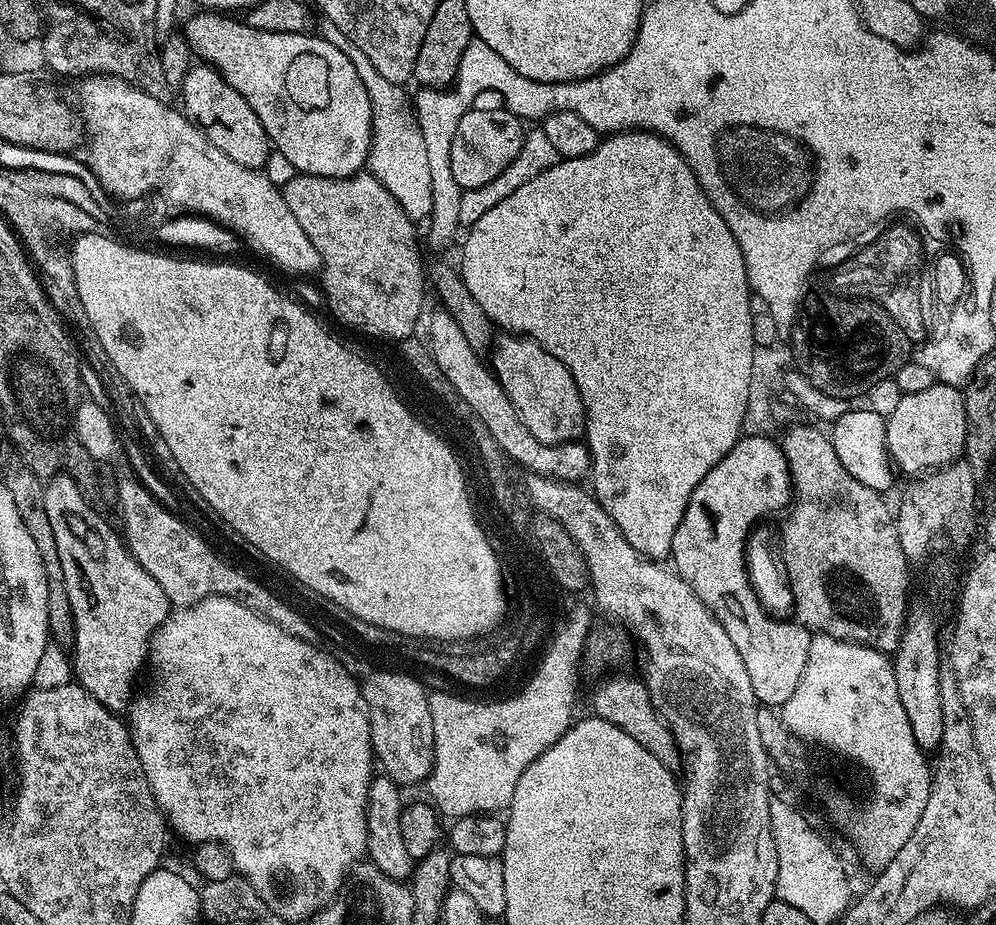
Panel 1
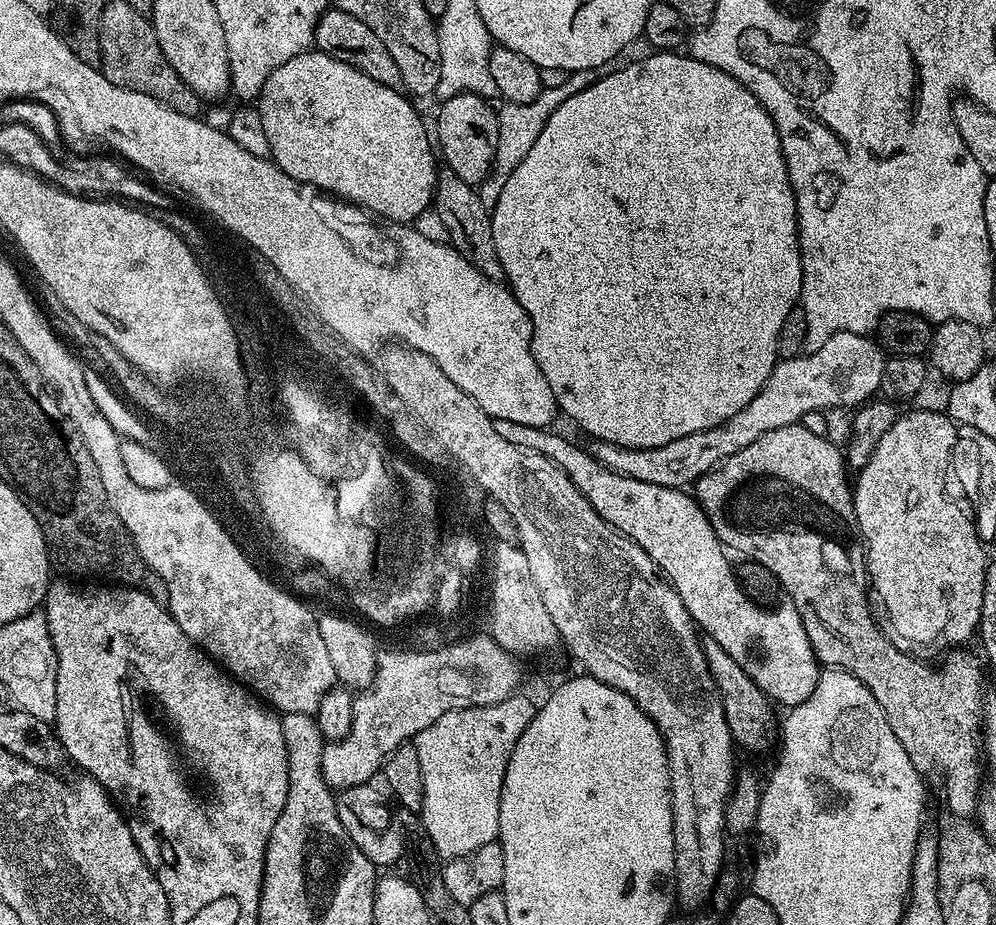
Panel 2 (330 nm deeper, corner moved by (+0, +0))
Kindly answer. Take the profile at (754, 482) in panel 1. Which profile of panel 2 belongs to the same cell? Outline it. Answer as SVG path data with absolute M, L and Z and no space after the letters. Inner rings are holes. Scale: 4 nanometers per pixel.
M493 420L492 425L501 438L506 438L506 442L514 442L514 446L526 446L526 450L538 450L538 454L555 462L572 479L574 486L578 486L586 502L590 502L590 506L607 524L613 524L622 535L642 546L642 550L646 550L646 554L655 562L664 579L678 594L678 598L682 598L682 606L686 606L686 610L691 613L692 622L697 629L707 639L718 642L718 646L722 646L722 650L726 650L726 654L730 654L730 658L734 658L734 662L738 662L738 666L746 670L746 674L750 674L752 681L769 701L777 705L784 704L785 709L797 708L802 702L806 702L806 698L810 698L810 694L814 694L814 686L819 685L822 665L810 646L810 636L804 629L798 610L791 602L783 602L777 608L759 608L751 600L753 597L746 591L737 573L732 573L732 564L728 561L729 553L714 534L702 506L691 491L654 486L654 482L638 482L638 478L626 478L626 474L614 474L614 470L601 466L587 447L579 448L566 437L559 436L548 428L522 426L522 422L505 420Z

